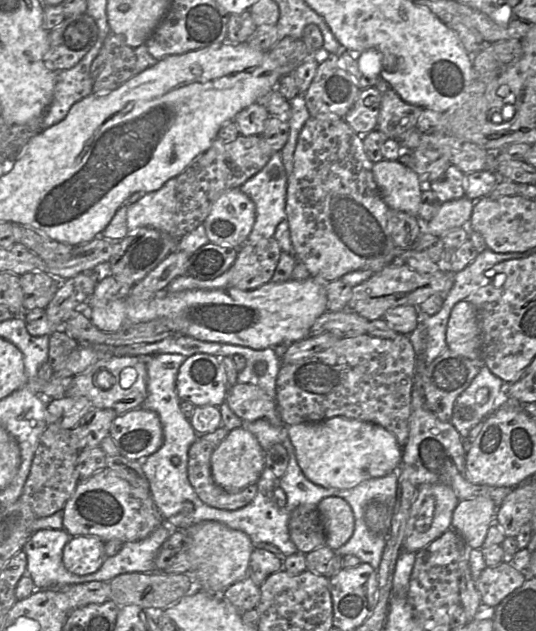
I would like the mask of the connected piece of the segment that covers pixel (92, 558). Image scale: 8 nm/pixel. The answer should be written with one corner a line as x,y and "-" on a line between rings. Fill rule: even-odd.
93,535
71,536
63,547
62,562
64,567
79,576
96,572
105,559
102,549
103,542

